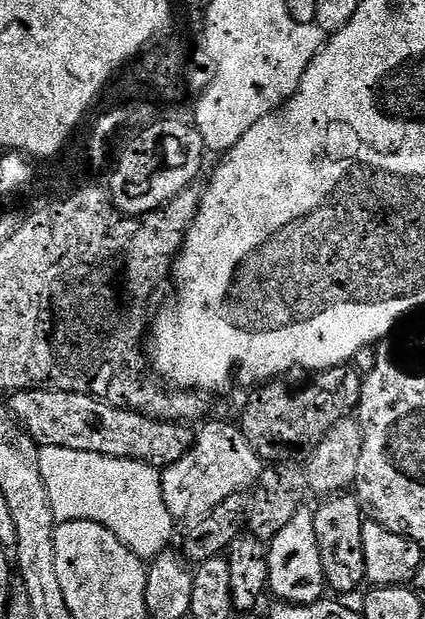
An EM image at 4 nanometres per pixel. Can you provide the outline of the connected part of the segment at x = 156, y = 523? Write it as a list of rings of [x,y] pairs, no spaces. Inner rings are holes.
[[[44,445],[39,448],[40,475],[48,491],[55,522],[91,521],[108,527],[137,557],[153,559],[171,548],[176,522],[168,511],[162,490],[162,474],[153,465],[132,459],[116,459],[88,451],[72,451],[68,447]]]

